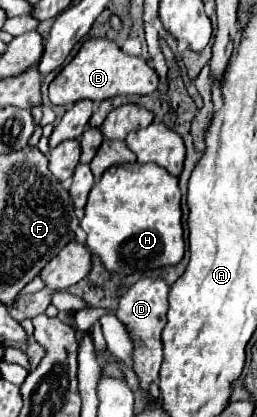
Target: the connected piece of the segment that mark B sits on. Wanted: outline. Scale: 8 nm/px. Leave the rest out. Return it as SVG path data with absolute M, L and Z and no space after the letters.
M89 39L81 45L79 53L69 65L49 83L49 99L53 105L71 105L81 99L105 101L117 95L147 95L155 93L159 87L157 73L141 57L125 55L113 41Z

